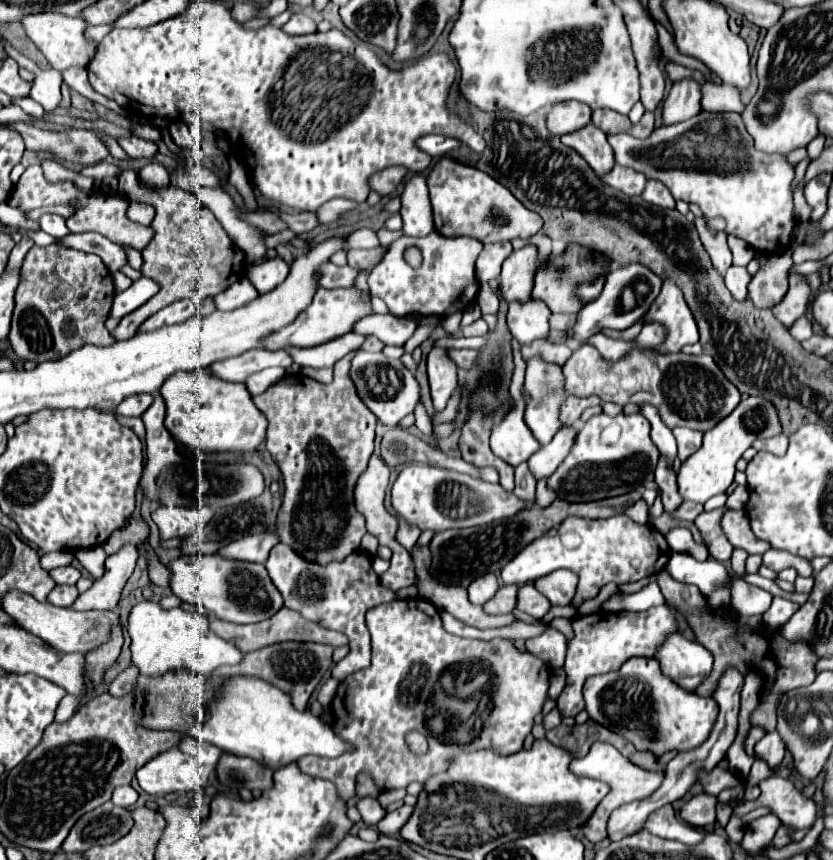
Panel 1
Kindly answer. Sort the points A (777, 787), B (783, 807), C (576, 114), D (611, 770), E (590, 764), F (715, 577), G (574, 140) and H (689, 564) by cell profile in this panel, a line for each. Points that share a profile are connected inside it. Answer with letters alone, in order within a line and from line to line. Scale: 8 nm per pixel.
A B
C
D E
F H
G

